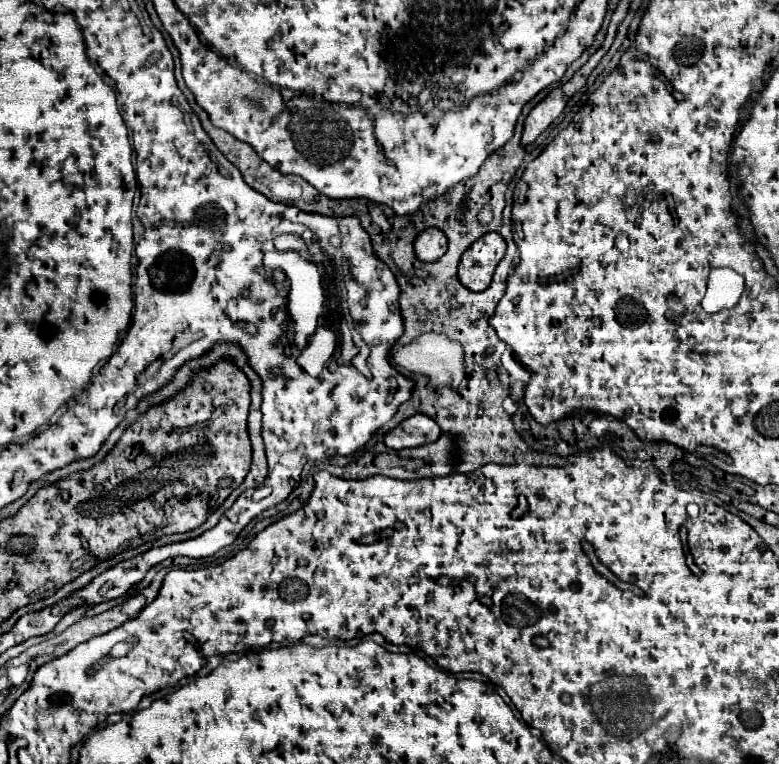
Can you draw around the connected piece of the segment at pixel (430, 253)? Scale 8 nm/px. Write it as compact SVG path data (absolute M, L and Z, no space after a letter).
M427 228L417 236L415 252L419 260L435 262L447 252L447 236L439 228Z

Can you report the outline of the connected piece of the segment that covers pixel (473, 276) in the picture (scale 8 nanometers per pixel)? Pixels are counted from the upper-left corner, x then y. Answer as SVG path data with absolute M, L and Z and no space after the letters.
M499 232L483 234L459 262L459 280L473 292L483 292L493 280L493 272L505 254L505 240Z

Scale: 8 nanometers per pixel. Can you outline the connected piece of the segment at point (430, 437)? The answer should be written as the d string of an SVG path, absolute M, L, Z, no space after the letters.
M415 414L399 424L397 430L383 436L383 442L387 448L403 450L403 448L415 448L429 442L435 442L441 436L441 428L427 418L425 414Z

